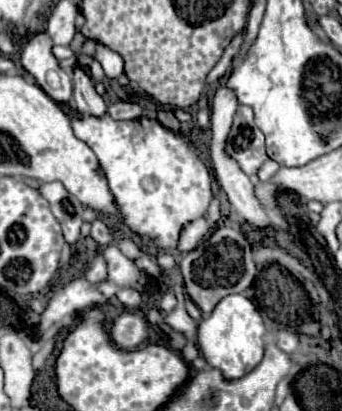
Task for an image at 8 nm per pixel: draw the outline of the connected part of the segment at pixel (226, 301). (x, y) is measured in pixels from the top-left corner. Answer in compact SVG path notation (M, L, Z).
M229 294L221 298L221 302L213 308L211 316L199 322L197 344L205 360L213 368L219 368L225 374L225 378L239 378L241 374L253 370L257 362L261 362L263 336L265 336L265 324L259 314L259 308L243 294Z

